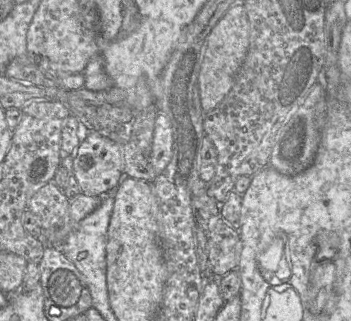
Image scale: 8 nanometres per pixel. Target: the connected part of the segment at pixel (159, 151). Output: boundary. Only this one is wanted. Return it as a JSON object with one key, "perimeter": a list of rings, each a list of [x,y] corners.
{"perimeter":[[[158,113],[155,118],[154,135],[148,159],[159,175],[167,167],[173,155],[173,133],[169,118]]]}

